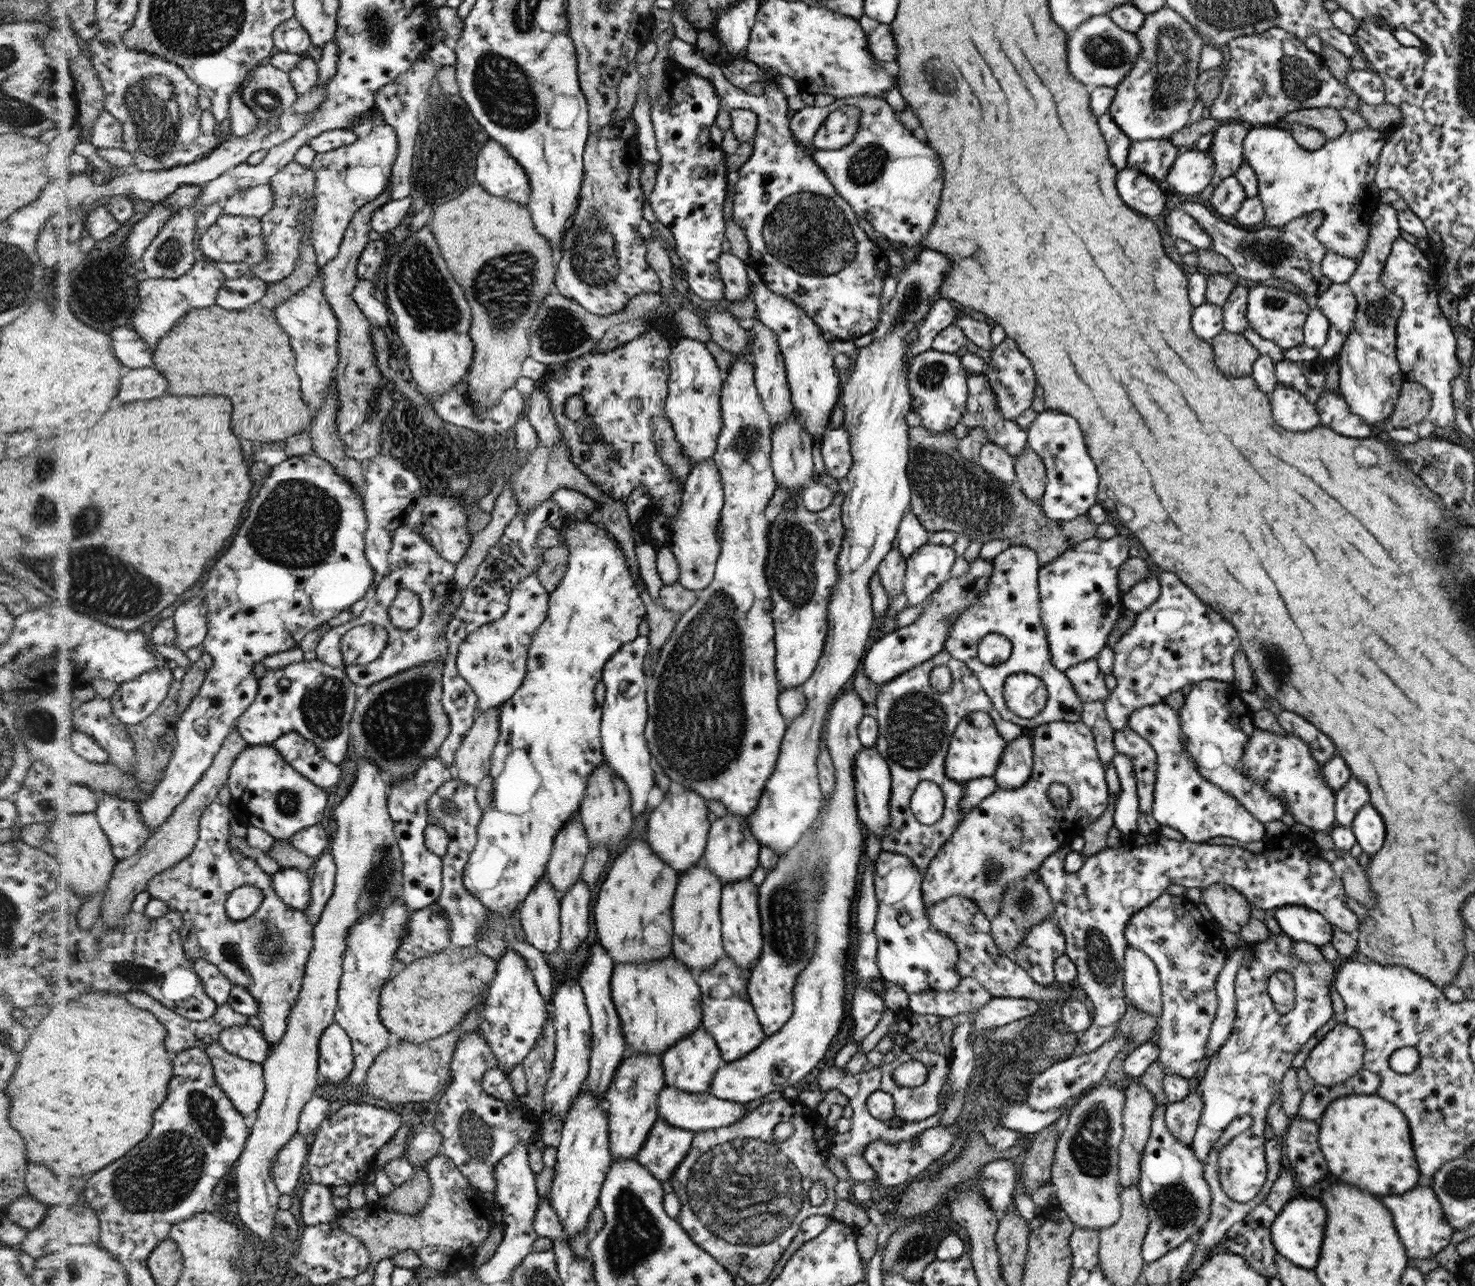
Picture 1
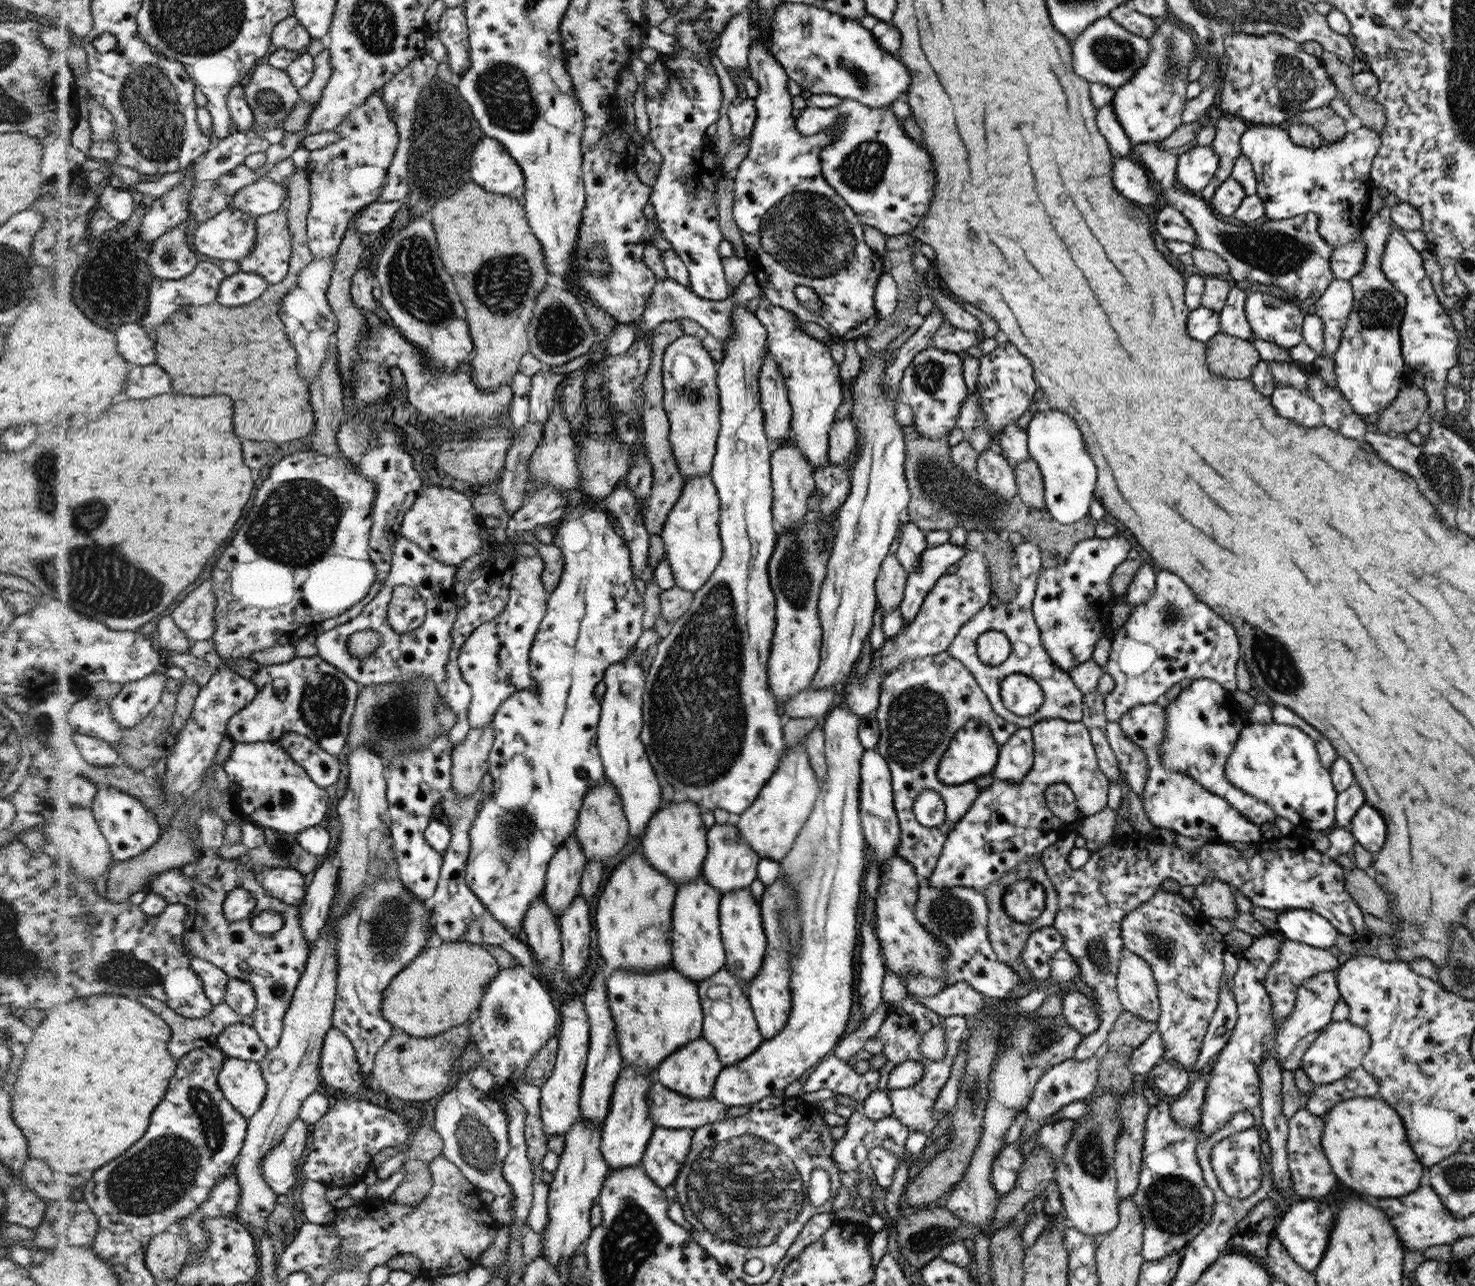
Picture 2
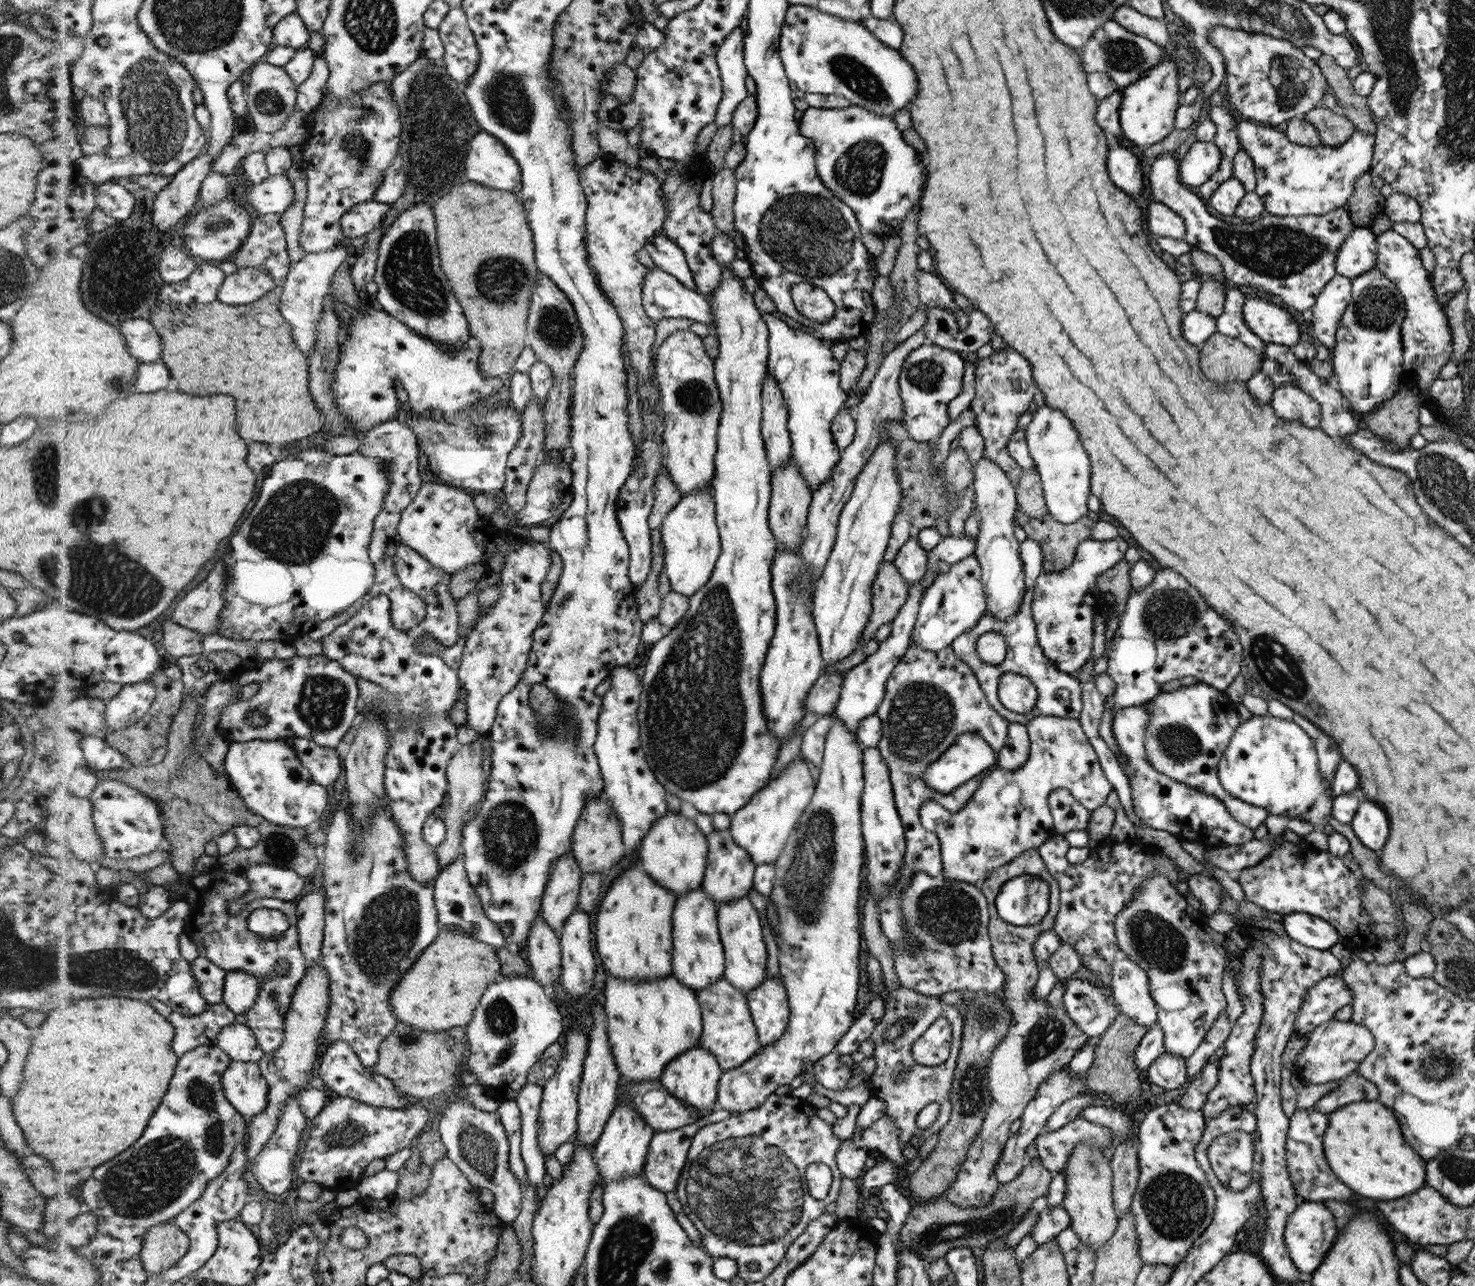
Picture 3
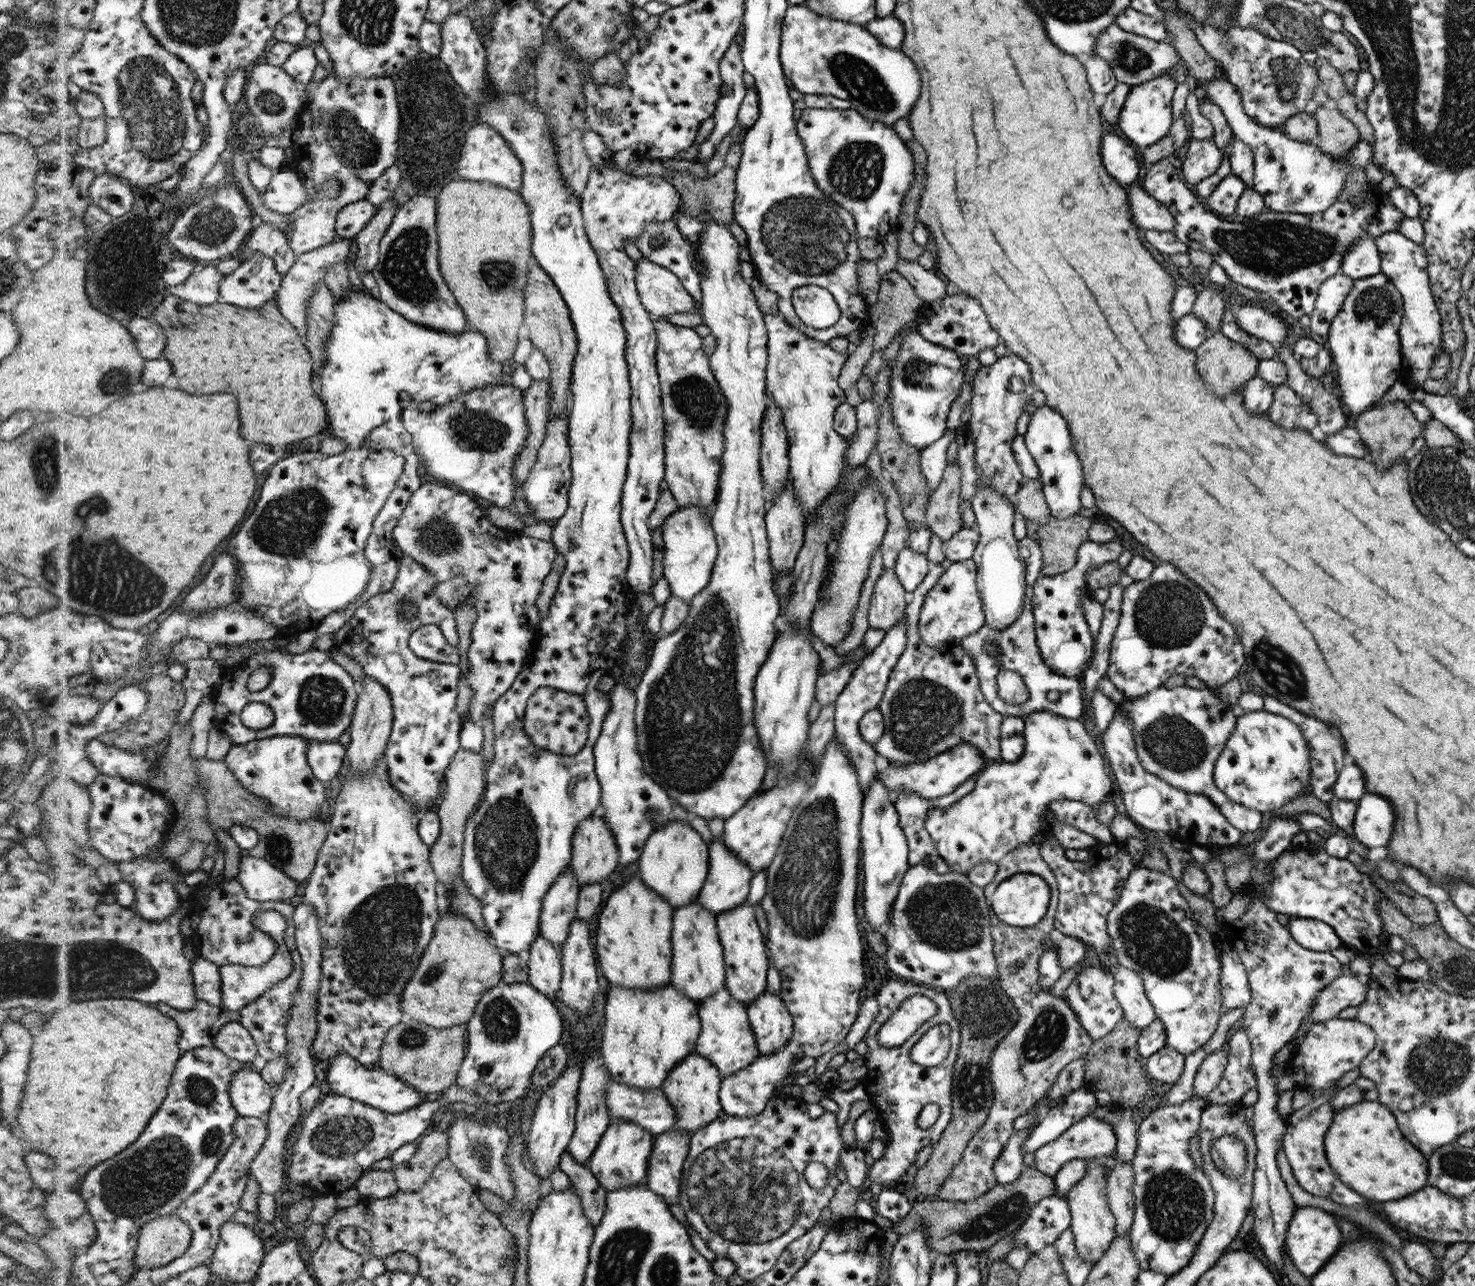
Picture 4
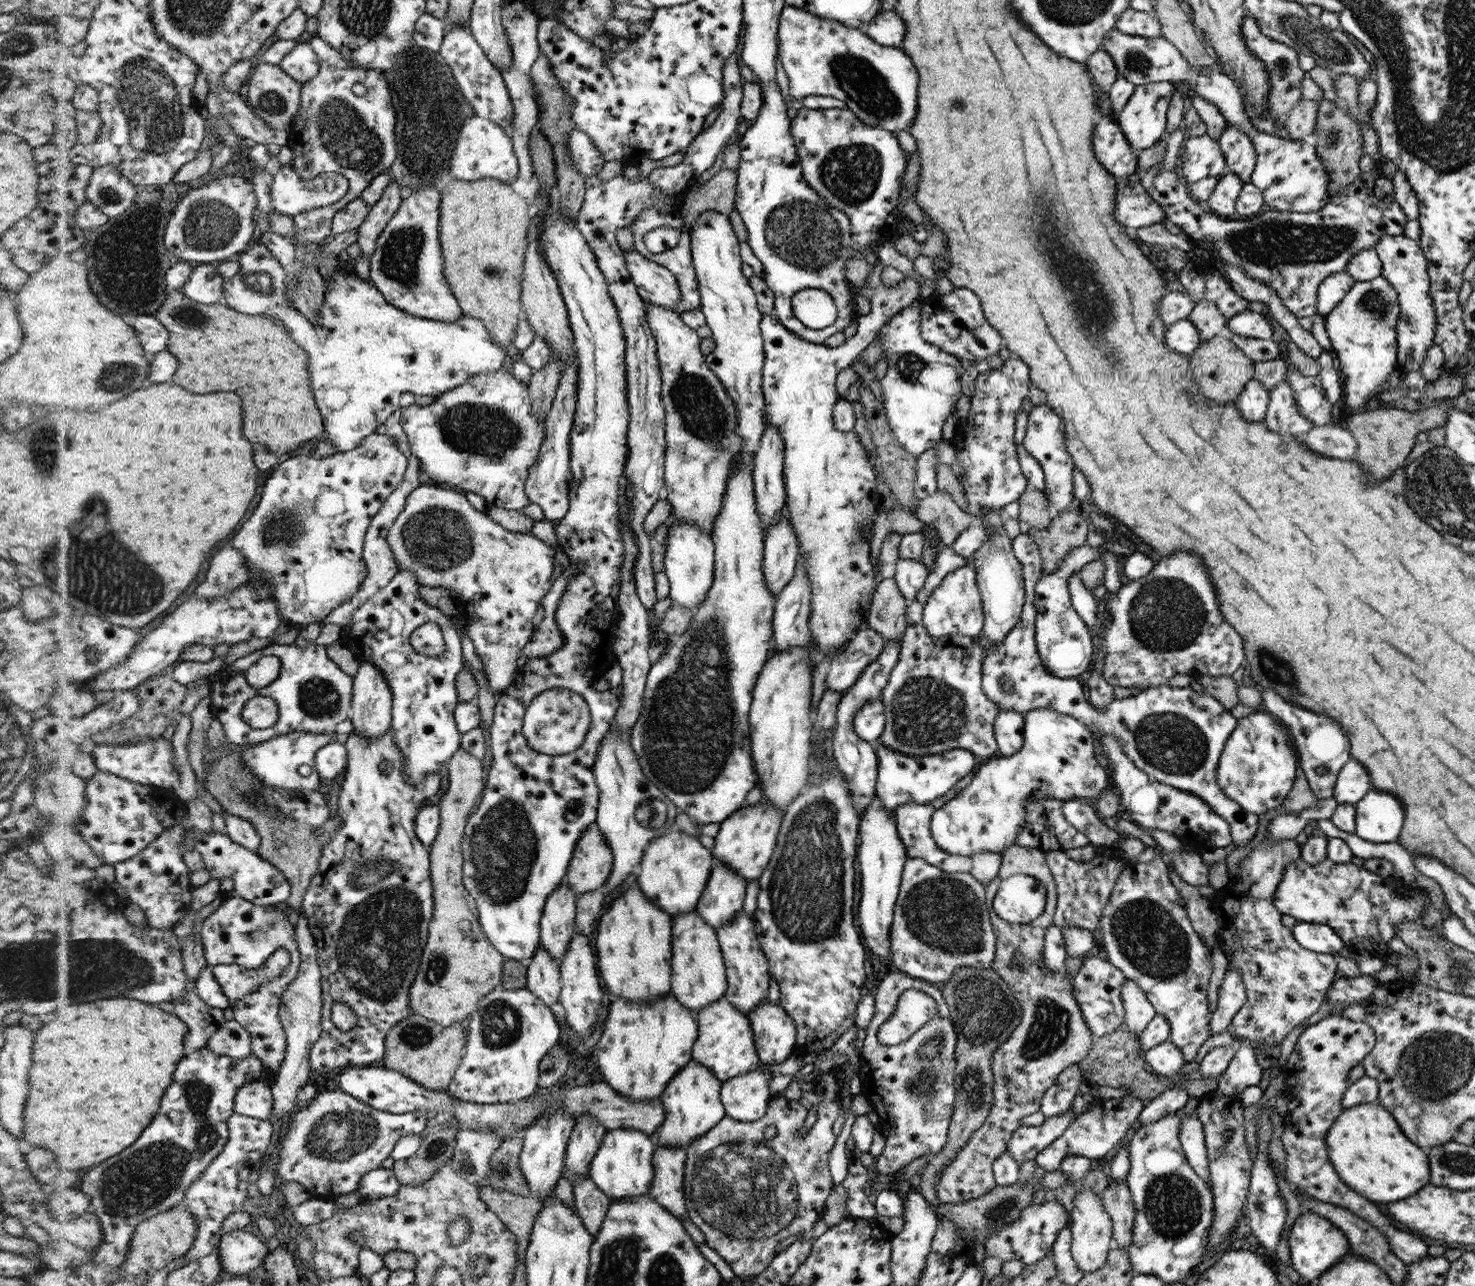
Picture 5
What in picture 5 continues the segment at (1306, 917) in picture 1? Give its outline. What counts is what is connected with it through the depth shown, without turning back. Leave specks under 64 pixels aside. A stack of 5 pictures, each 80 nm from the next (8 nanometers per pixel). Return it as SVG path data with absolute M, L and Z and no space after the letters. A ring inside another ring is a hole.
M1299 921L1291 930L1298 944L1312 952L1334 956L1346 947L1340 936L1326 924Z

